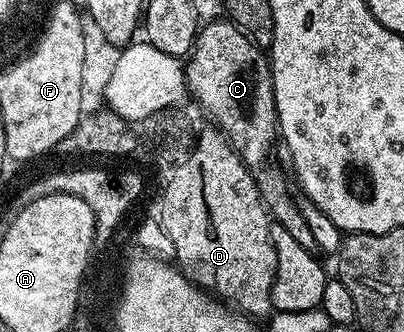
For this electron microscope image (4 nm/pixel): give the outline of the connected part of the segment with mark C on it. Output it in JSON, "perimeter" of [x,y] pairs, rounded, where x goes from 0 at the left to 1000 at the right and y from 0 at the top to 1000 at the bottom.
{"perimeter":[[[545,54],[510,69],[488,99],[488,130],[458,193],[458,259],[470,292],[498,310],[525,370],[554,398],[579,449],[597,467],[624,518],[641,584],[668,654],[740,729],[760,756],[787,756],[780,705],[750,657],[745,614],[725,605],[705,530],[666,485],[676,431],[688,431],[686,322],[676,280],[676,208],[658,160],[611,102],[601,102],[577,63]]]}

